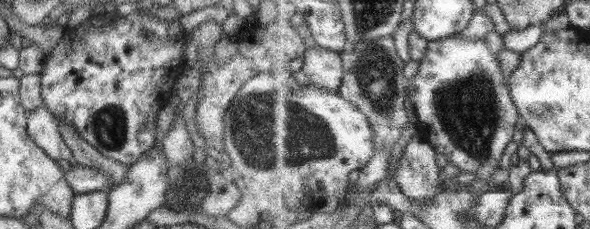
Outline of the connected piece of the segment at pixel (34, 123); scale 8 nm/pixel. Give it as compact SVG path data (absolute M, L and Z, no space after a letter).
M44 106L28 112L25 130L50 159L69 161L72 157L70 148L61 138L57 120Z

